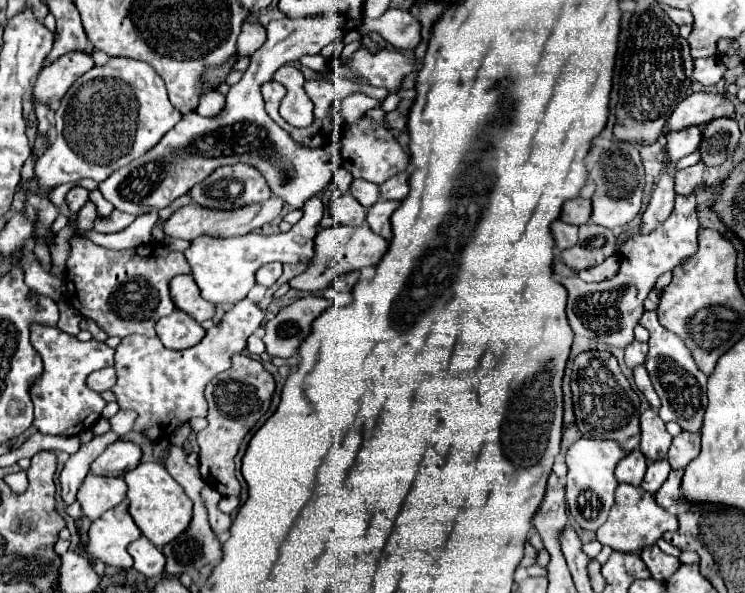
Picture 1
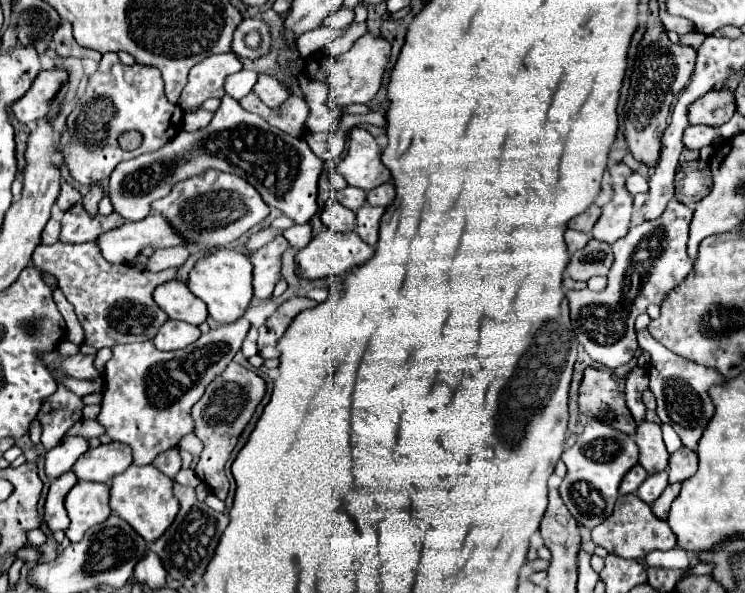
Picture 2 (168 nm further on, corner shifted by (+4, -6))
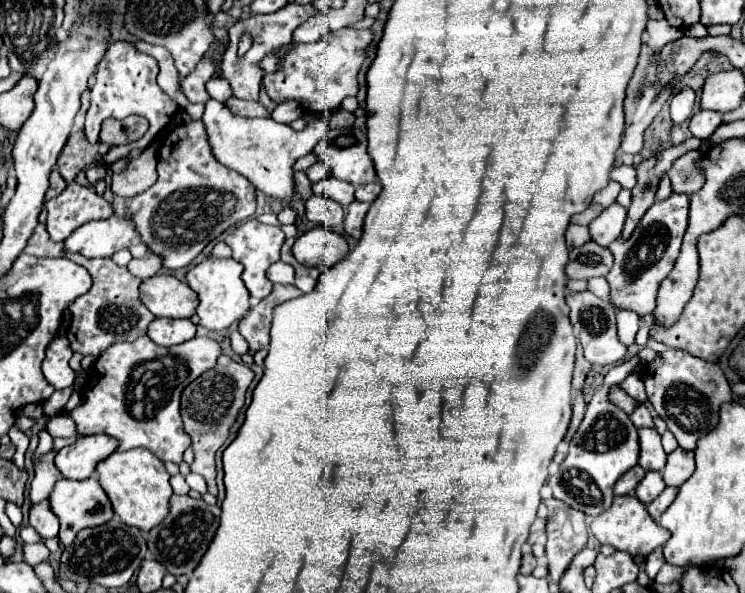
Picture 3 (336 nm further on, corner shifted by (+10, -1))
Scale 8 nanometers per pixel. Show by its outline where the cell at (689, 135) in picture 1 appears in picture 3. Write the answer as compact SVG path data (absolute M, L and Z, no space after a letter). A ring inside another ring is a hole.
M698 110L690 120L690 132L700 140L710 138L720 124L722 124L722 114L712 110Z

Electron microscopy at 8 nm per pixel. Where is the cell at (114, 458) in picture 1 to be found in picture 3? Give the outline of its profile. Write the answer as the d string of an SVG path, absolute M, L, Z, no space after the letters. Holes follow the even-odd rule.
M100 434L100 436L78 436L78 440L70 446L64 446L54 464L64 478L70 480L86 480L92 476L96 464L102 458L108 458L116 450L116 440Z

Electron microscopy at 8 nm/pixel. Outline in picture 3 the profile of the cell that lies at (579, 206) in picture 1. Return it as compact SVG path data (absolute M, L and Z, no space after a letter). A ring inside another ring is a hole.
M590 204L584 212L580 212L580 214L576 214L574 218L572 218L572 224L580 224L580 226L588 226L598 214L602 212L602 206L598 206L598 204Z

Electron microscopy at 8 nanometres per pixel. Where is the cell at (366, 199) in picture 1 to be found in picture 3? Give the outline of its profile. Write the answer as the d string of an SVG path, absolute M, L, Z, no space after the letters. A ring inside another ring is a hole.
M324 178L320 182L316 182L312 186L314 194L316 196L326 196L342 206L348 206L350 202L354 202L354 186L348 184L348 182L342 182L342 180L336 180L336 178Z

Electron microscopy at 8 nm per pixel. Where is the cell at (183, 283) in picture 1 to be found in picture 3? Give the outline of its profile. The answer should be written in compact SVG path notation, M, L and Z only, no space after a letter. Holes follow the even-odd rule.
M156 274L140 284L140 300L154 316L192 318L198 306L196 292L168 274Z

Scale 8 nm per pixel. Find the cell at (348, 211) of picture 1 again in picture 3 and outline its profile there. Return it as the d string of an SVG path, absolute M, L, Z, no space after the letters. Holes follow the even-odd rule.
M312 196L308 202L306 202L306 218L314 224L322 224L322 226L328 226L328 228L336 228L336 226L342 226L342 220L344 220L344 208L330 200L330 198L324 198L324 196Z

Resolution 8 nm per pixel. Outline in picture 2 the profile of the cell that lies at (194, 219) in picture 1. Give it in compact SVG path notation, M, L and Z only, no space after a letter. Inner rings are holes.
M152 213L138 223L124 223L116 231L108 231L96 241L106 261L110 263L130 263L144 247L160 249L186 245L188 241L168 223L160 213Z

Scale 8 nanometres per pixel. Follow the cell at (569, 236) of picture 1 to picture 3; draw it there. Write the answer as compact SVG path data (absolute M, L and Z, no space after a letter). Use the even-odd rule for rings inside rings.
M570 224L566 230L566 244L568 248L578 248L582 244L590 242L590 232L586 226L578 226L578 224Z

